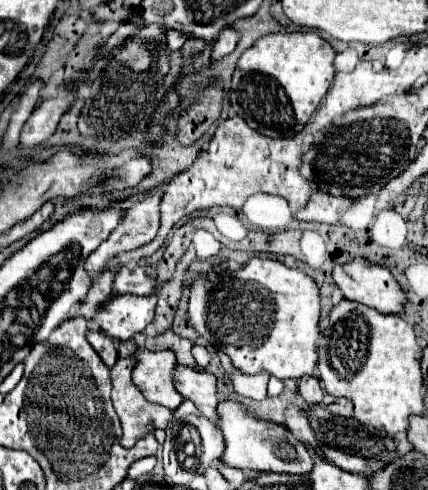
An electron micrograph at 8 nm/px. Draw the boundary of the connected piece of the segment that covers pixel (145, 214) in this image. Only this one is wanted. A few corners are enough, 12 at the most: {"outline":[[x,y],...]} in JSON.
{"outline":[[163,190],[131,204],[105,242],[85,260],[97,276],[119,254],[151,242]]}

